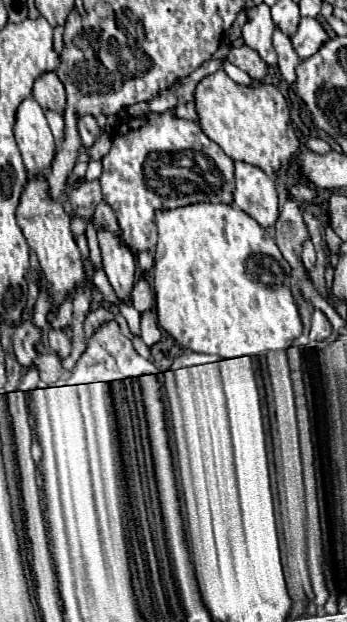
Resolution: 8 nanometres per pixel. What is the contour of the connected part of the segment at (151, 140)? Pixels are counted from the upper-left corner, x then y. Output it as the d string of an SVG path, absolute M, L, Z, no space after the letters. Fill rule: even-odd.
M165 110L165 114L147 112L143 116L121 122L113 136L113 146L109 154L103 158L103 174L99 180L103 188L103 200L115 210L117 222L123 232L123 240L129 248L133 248L135 254L143 250L153 252L153 246L157 244L157 226L155 226L157 210L173 210L179 206L199 202L233 204L233 182L235 182L233 160L221 150L221 146L217 146L217 142L207 138L207 134L201 130L197 122L177 118L175 110ZM195 164L201 166L203 170L201 176L195 176L191 172L191 166Z

